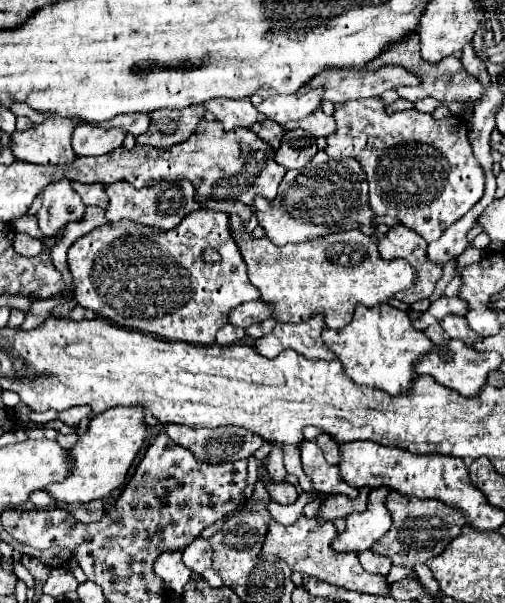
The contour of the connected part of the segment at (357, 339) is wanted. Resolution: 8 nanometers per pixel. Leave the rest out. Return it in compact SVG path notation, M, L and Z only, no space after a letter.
M389 303L375 305L373 309L365 305L357 305L353 321L345 325L343 329L325 329L323 331L325 345L337 353L337 359L343 363L345 373L369 387L377 387L387 391L393 397L401 397L409 393L409 387L413 385L413 379L417 379L415 373L415 361L427 351L431 351L435 345L425 337L423 331L413 329L413 323L409 321L405 311L399 311L391 307Z

